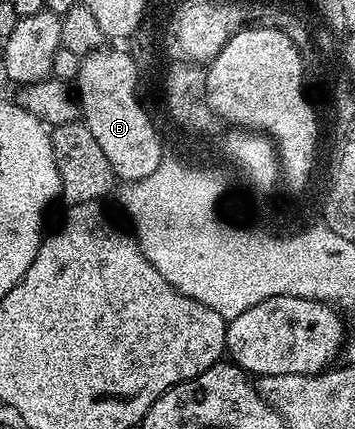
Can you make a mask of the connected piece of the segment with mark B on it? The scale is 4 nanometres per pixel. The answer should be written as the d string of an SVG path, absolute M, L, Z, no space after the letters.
M121 50L105 53L94 52L82 57L75 97L79 103L80 121L85 123L91 136L95 136L99 148L103 148L103 156L111 163L114 179L128 184L146 178L159 168L163 160L161 138L137 99L139 79L135 76L135 64L131 64L131 53Z

